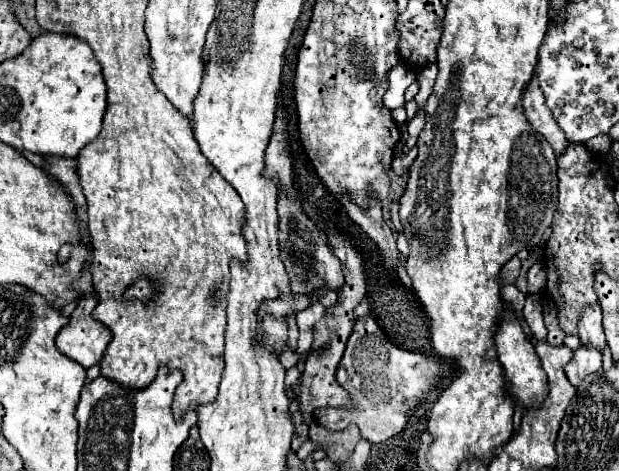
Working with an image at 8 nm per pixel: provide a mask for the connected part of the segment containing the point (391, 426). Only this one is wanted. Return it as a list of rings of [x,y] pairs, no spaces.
[[[359,317],[337,369],[337,381],[349,393],[355,407],[317,409],[315,421],[331,431],[343,431],[349,423],[355,423],[363,439],[369,443],[383,443],[407,425],[413,407],[431,387],[444,385],[452,375],[453,365],[437,356],[397,347],[373,317]]]

